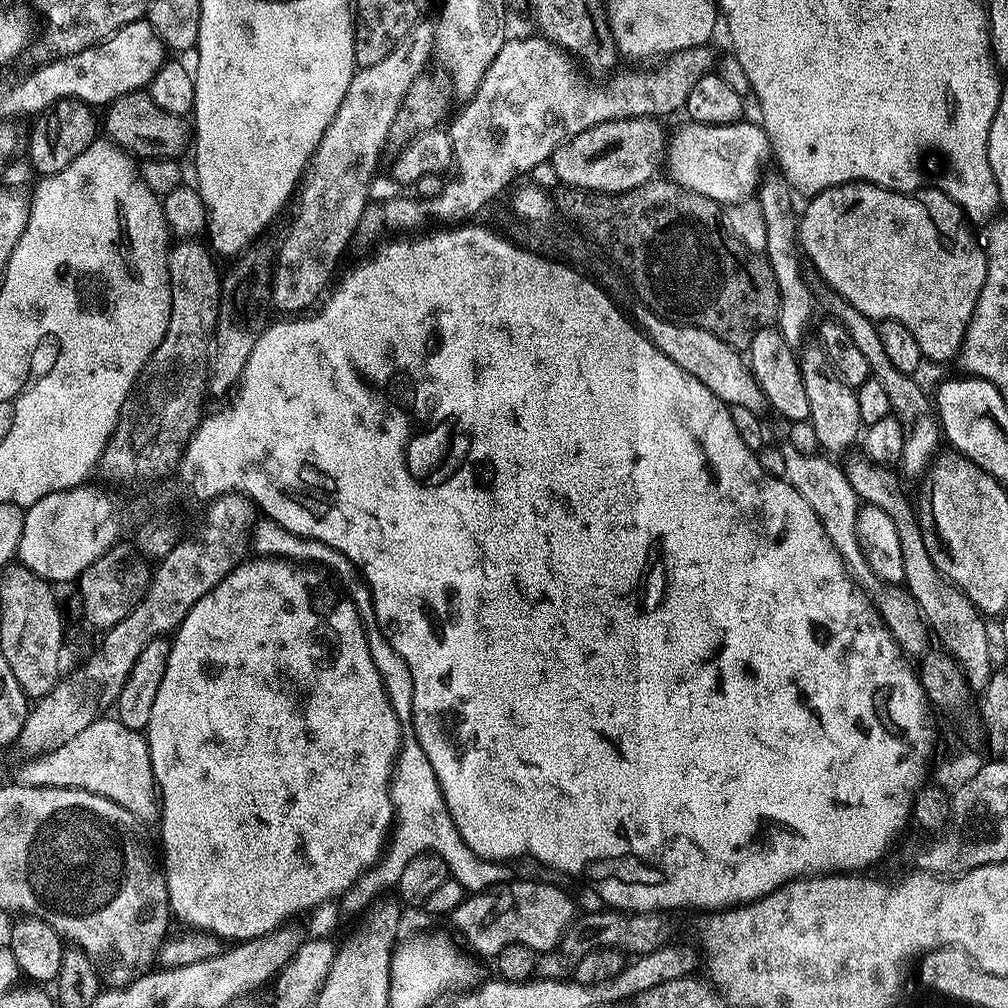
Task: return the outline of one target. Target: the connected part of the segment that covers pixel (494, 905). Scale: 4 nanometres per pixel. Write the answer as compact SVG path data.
M509 879L503 884L496 884L485 892L473 892L450 913L450 921L464 935L464 940L480 956L495 958L506 946L521 944L537 954L552 954L561 947L565 932L573 927L572 915L576 908L572 900L560 888L552 884L538 884L534 880Z

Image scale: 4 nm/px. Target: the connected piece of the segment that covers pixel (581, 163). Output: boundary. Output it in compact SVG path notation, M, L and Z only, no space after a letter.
M644 118L634 120L611 120L602 122L593 128L587 128L569 140L564 147L552 155L551 162L557 168L557 178L564 186L574 188L589 188L592 192L625 192L645 184L647 180L657 179L661 175L660 163L665 163L666 148L664 142L658 138L652 128L648 128L649 121Z

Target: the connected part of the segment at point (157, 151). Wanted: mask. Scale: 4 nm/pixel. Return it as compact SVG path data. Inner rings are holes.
M147 91L131 92L125 96L119 96L111 104L107 105L105 116L102 116L102 132L111 143L115 144L120 151L127 153L133 158L140 160L154 160L157 158L172 158L177 154L180 143L184 140L184 123L181 117L170 114L157 106Z

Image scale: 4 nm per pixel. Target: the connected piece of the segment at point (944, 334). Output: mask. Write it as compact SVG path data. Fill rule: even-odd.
M857 182L855 184L839 184L828 188L824 192L817 192L811 197L808 205L803 205L802 215L798 220L798 244L803 255L816 267L816 272L836 291L835 295L844 300L850 306L854 306L863 314L869 316L873 322L882 320L897 320L914 334L918 346L922 350L925 361L931 360L952 360L961 355L964 347L964 336L968 333L968 327L975 314L978 300L982 294L982 286L986 282L986 266L988 265L987 255L980 252L955 252L946 241L940 237L940 228L932 221L932 216L916 201L915 195L906 192L895 192L889 188L880 188L876 184Z

